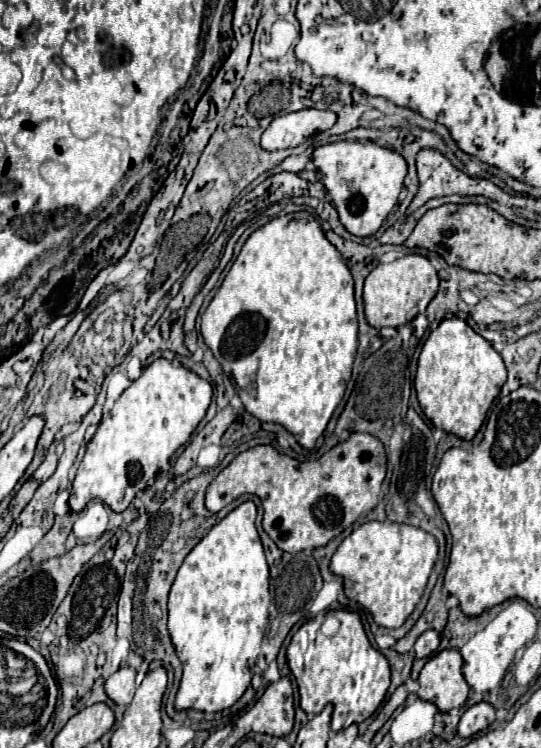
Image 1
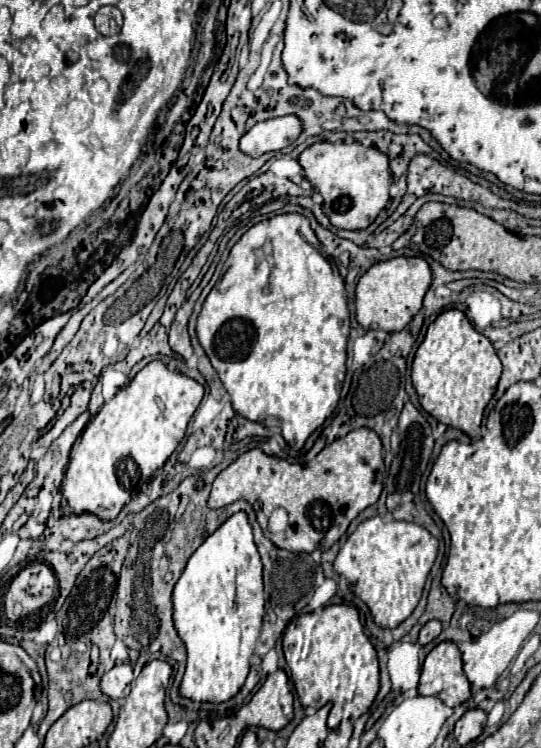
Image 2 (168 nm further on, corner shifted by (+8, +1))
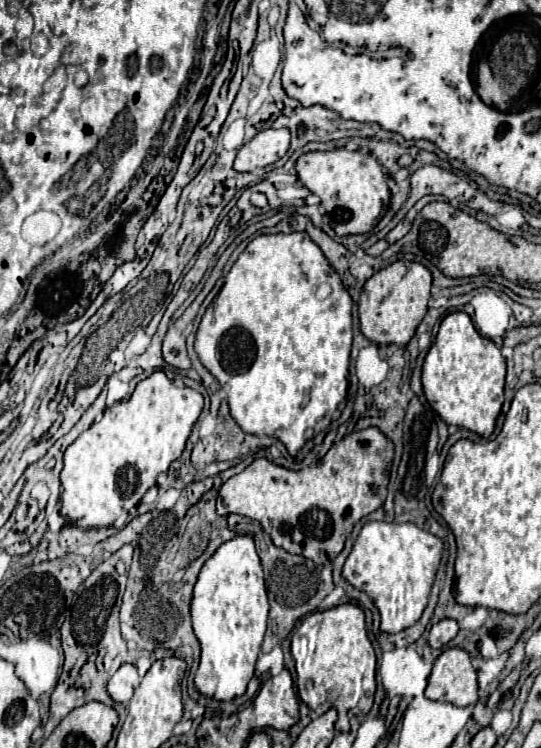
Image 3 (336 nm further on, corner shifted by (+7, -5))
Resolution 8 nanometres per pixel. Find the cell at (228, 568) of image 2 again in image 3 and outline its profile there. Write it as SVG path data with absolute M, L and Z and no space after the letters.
M251 535L225 541L201 567L191 599L193 633L201 645L195 689L217 701L241 697L253 677L255 661L267 627L267 589L259 555Z

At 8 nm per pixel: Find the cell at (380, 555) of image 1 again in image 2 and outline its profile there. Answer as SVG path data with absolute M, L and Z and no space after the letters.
M372 517L346 539L334 561L334 571L350 581L350 591L370 607L378 627L394 629L416 609L436 555L438 539L428 529L408 521Z

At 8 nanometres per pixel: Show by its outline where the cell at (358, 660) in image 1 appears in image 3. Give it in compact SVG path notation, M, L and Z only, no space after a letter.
M345 603L307 615L291 633L291 655L297 667L297 691L301 701L317 715L335 707L339 713L335 723L337 731L349 731L353 717L371 711L375 695L375 649L367 637L365 615L357 605Z

